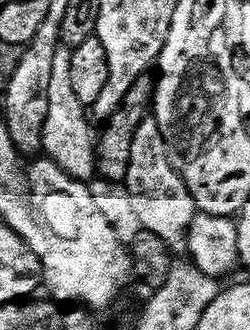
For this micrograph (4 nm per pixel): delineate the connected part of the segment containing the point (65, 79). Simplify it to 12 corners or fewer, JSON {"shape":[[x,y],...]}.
{"shape":[[68,49],[51,64],[41,150],[71,177],[95,174],[95,134],[71,89]]}

